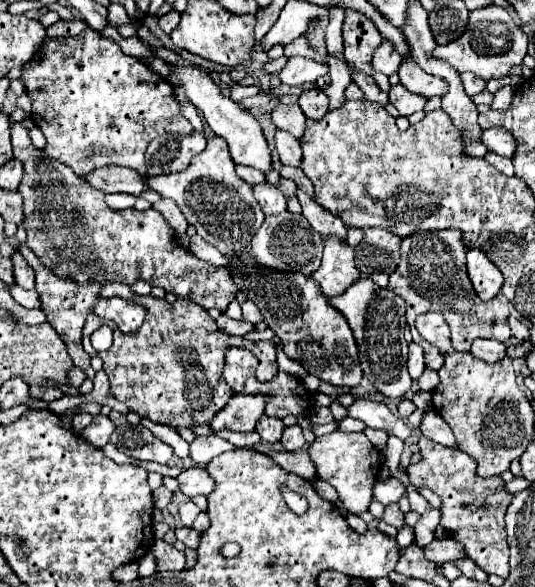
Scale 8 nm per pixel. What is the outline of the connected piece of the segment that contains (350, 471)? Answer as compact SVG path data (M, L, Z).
M331 432L323 437L317 437L309 446L309 454L311 460L315 462L317 468L317 476L325 482L329 482L337 494L339 500L343 502L343 506L347 508L347 512L351 514L361 514L369 508L371 500L373 500L373 484L377 482L377 474L381 470L381 452L377 448L373 448L371 440L363 434L363 432L355 432L355 434L347 434L347 432Z

